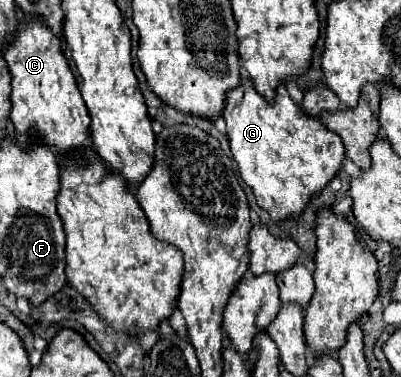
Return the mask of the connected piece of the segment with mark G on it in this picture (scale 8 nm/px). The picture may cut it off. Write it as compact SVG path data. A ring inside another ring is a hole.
M242 77L240 85L226 93L222 115L226 119L230 151L238 163L240 177L252 187L258 205L268 209L274 221L298 215L310 197L320 191L342 165L342 139L326 131L320 119L300 111L284 85L278 85L274 101L266 101L266 97L254 89L250 77Z

